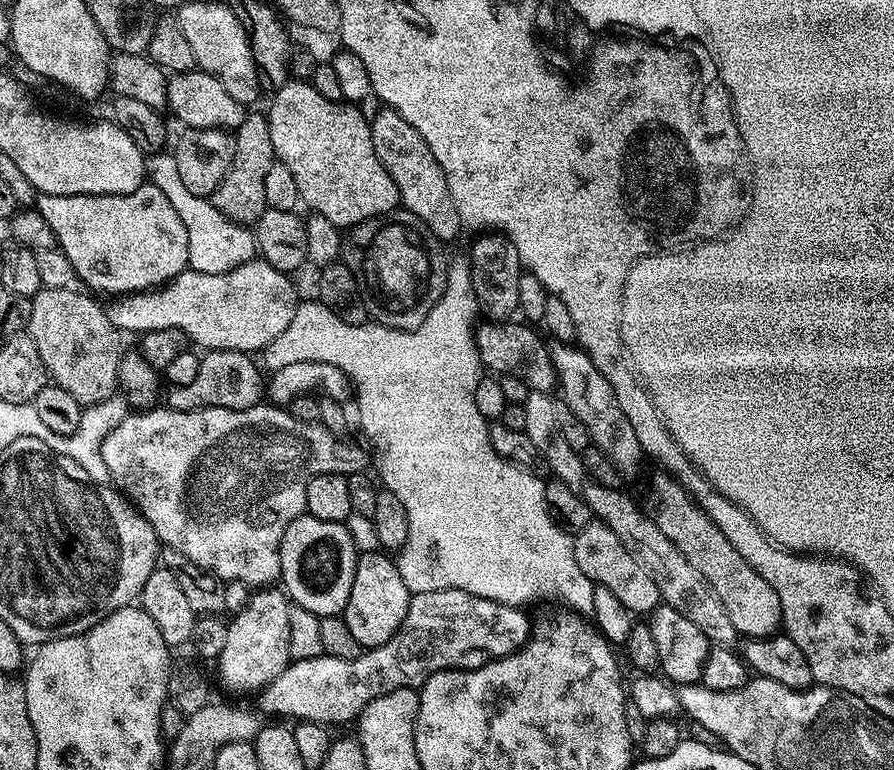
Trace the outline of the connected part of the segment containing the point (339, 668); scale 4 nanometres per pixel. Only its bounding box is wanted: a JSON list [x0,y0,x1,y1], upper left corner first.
[263,588,530,726]

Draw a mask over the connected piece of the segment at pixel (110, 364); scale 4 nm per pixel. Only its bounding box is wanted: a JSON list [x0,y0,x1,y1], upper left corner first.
[26,287,122,406]

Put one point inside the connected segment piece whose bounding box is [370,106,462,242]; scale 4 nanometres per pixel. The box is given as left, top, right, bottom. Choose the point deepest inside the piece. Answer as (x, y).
(421, 183)

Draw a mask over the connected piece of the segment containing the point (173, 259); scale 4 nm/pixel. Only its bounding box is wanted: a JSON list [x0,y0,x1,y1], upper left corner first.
[34,182,188,290]

